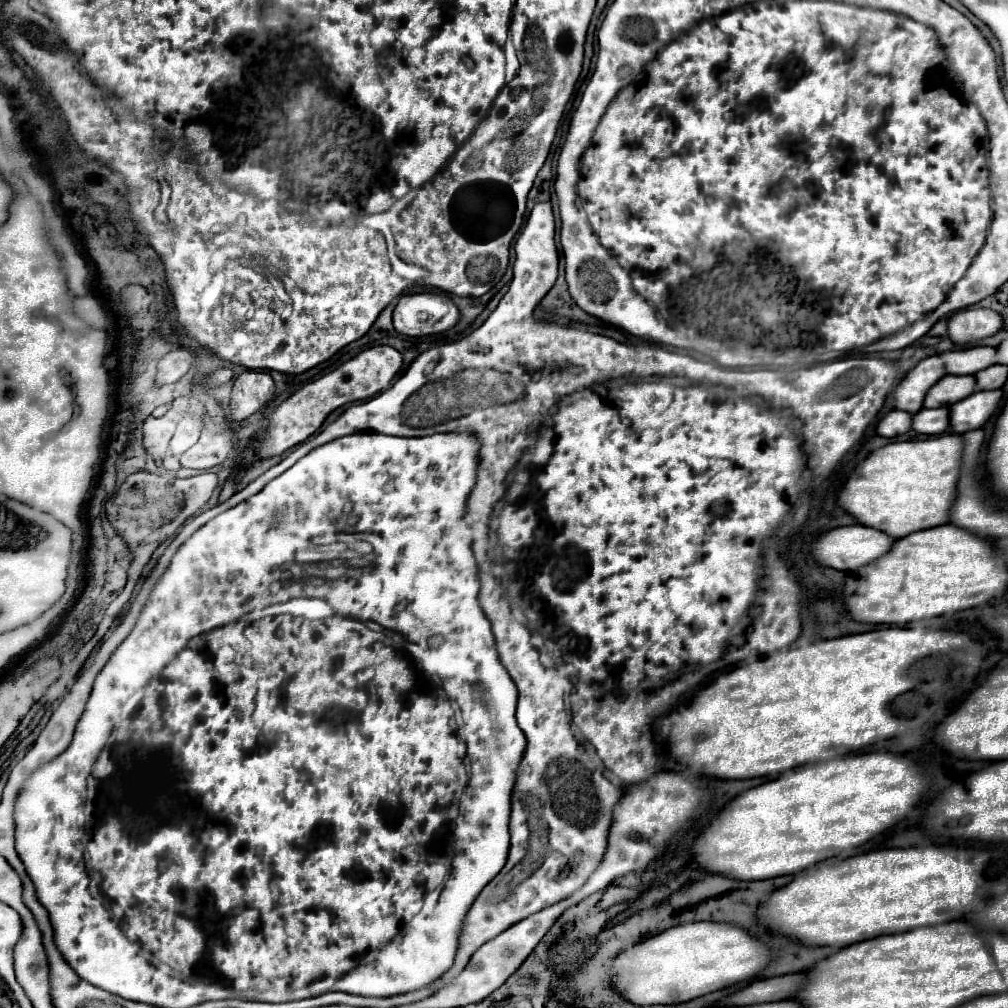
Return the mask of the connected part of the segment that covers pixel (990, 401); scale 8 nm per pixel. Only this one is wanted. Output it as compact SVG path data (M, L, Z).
M976 391L970 399L962 399L962 403L954 403L950 407L950 425L954 433L962 435L972 429L982 429L988 419L996 413L1002 399L1002 391Z

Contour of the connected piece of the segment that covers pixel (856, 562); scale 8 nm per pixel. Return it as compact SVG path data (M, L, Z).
M852 525L852 527L838 527L824 533L814 547L814 555L822 565L828 565L840 571L854 571L876 559L882 559L892 549L892 545L894 545L894 539L884 531L864 527L864 525Z

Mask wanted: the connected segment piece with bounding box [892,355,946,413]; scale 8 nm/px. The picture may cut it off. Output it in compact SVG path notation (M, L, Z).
M938 355L922 359L902 381L900 385L896 385L892 389L894 395L894 403L896 407L912 407L912 409L902 409L902 411L920 411L922 409L922 401L926 397L926 393L930 391L930 387L934 387L934 383L938 383L942 377L946 375L946 367L940 361Z

